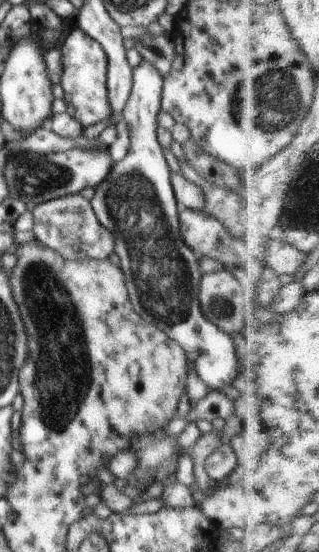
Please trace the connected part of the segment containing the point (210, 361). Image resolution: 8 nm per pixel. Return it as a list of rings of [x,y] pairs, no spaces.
[[[147,61],[141,62],[137,68],[132,68],[132,89],[129,100],[123,110],[123,119],[129,126],[129,152],[123,160],[114,162],[107,178],[97,186],[95,196],[90,200],[93,212],[99,222],[115,236],[115,254],[119,256],[119,266],[125,274],[125,284],[133,310],[145,322],[155,324],[169,338],[176,340],[186,352],[188,362],[193,364],[193,371],[211,393],[222,395],[225,391],[234,389],[235,378],[241,376],[236,354],[236,337],[223,332],[219,326],[209,322],[198,300],[200,280],[199,259],[183,242],[180,233],[180,208],[173,192],[170,170],[163,155],[163,149],[157,140],[157,114],[161,110],[161,97],[165,79]]]

